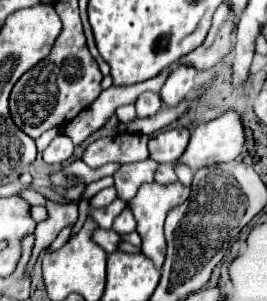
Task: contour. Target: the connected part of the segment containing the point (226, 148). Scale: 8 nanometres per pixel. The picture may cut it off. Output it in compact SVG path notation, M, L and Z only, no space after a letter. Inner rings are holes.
M228 111L208 123L198 125L192 131L188 149L178 161L186 163L192 171L214 163L234 161L242 153L244 143L246 135L242 117L238 111Z

